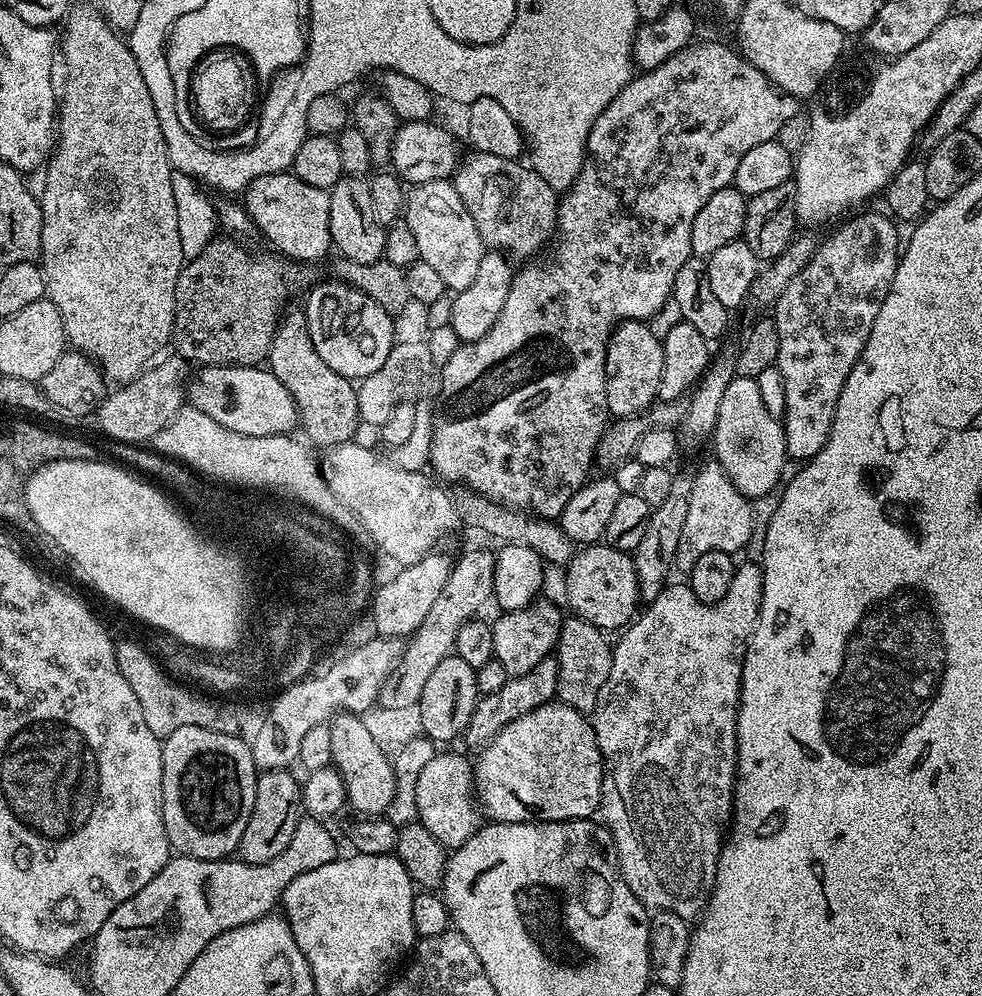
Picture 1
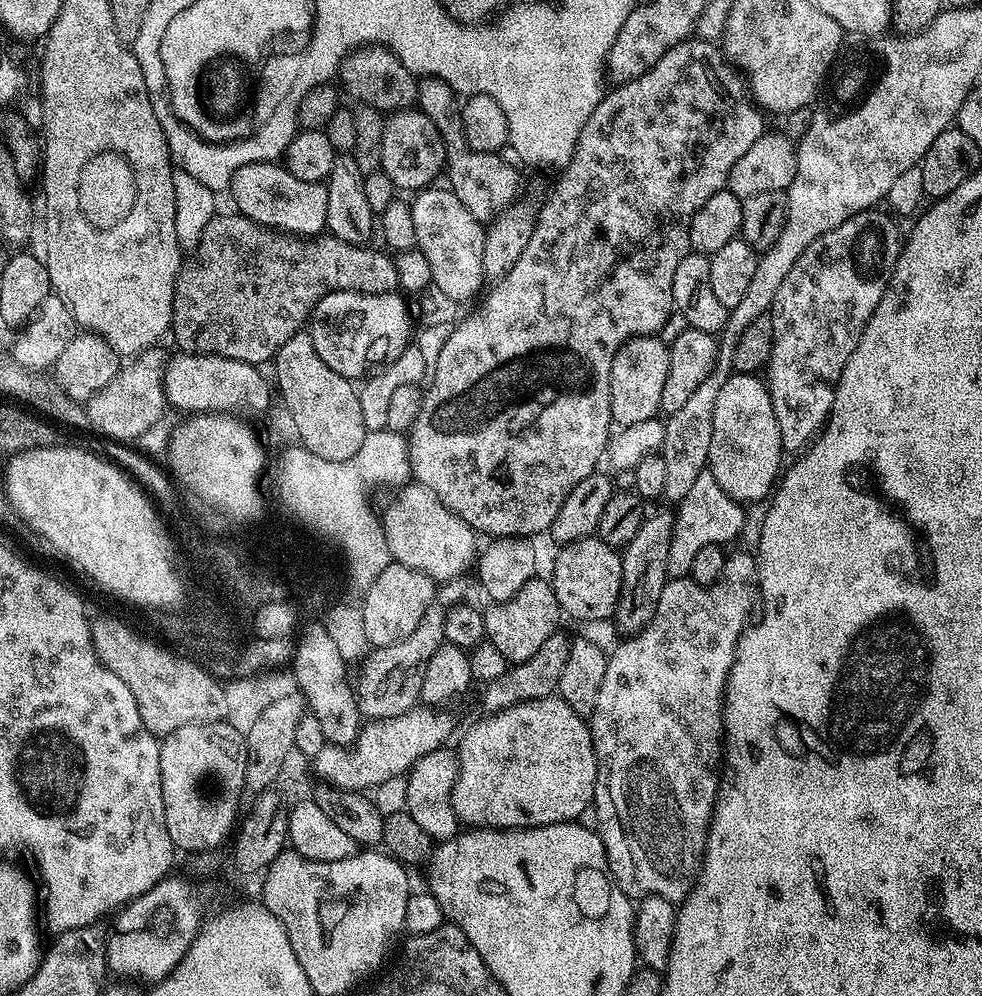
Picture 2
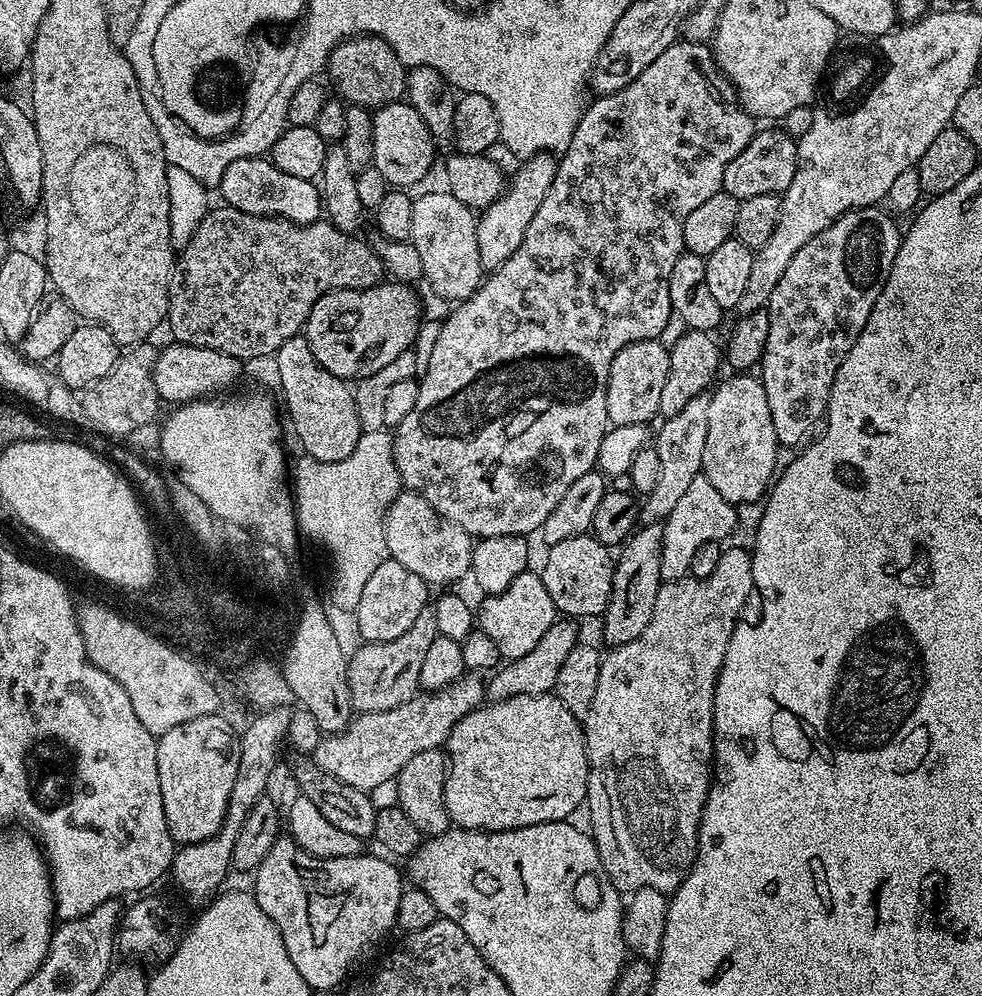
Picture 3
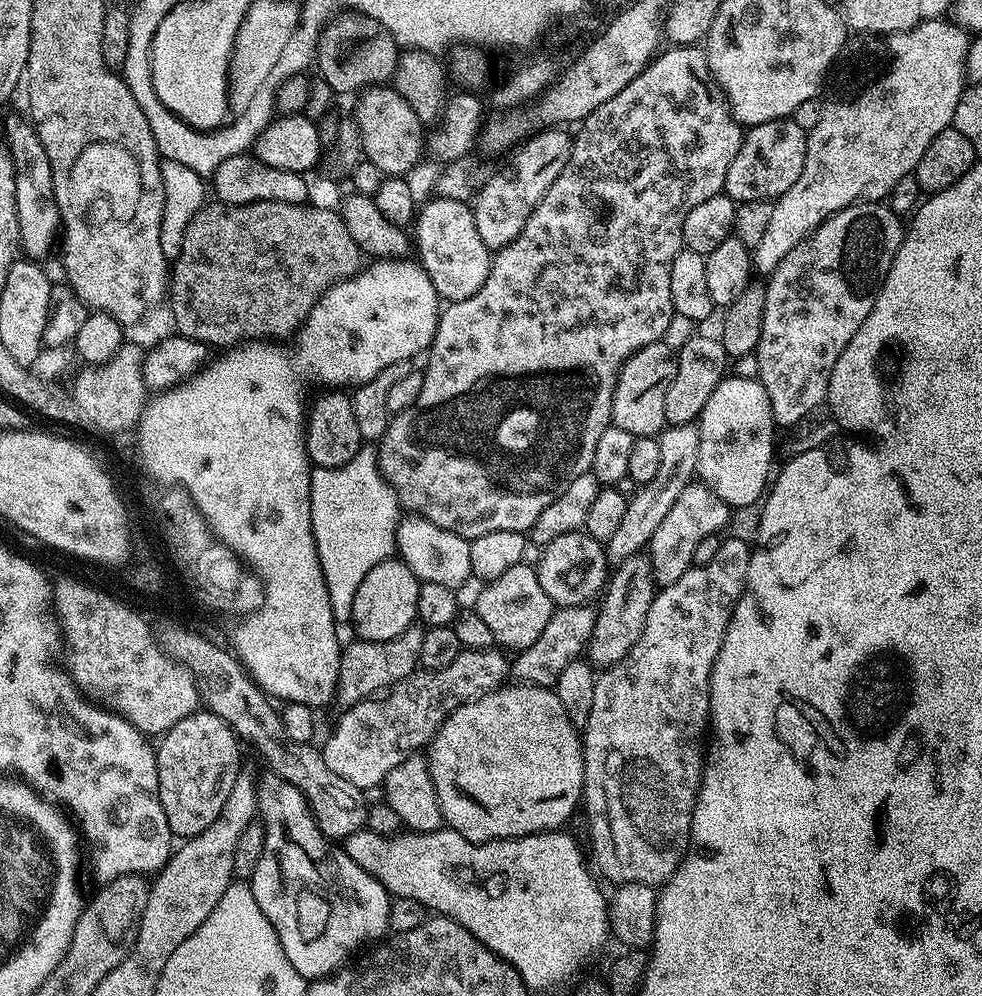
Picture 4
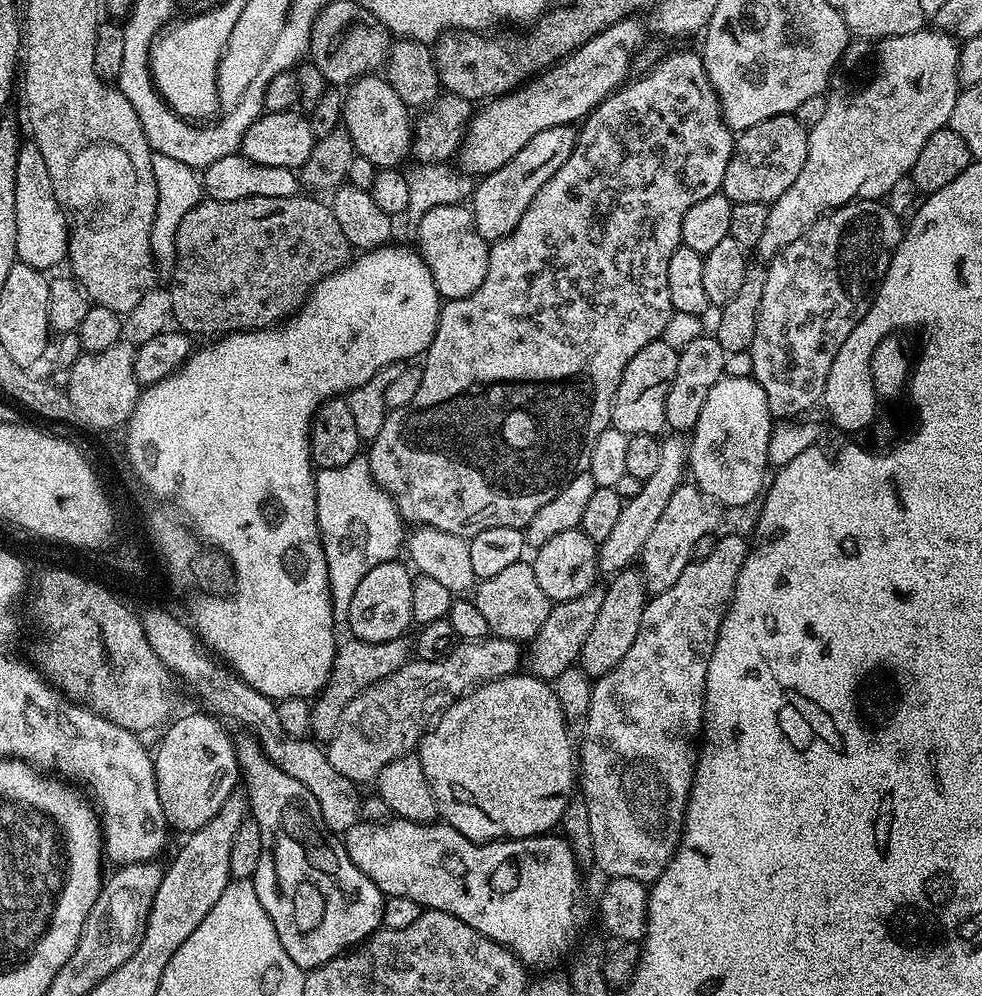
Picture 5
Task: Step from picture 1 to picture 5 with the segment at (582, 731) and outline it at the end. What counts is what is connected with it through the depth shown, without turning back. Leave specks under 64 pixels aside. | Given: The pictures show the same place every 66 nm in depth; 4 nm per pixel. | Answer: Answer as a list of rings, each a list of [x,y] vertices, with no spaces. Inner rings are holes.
[[[513,674],[497,680],[487,680],[485,684],[477,684],[471,692],[455,700],[439,716],[435,717],[429,731],[420,737],[418,755],[422,762],[422,770],[426,774],[426,782],[436,800],[436,806],[443,823],[450,825],[458,834],[477,842],[489,840],[521,840],[527,836],[542,836],[551,833],[557,827],[566,810],[570,797],[573,795],[572,783],[578,780],[578,760],[574,755],[573,737],[568,731],[568,723],[564,720],[562,706],[558,706],[556,689],[547,680],[531,674]]]

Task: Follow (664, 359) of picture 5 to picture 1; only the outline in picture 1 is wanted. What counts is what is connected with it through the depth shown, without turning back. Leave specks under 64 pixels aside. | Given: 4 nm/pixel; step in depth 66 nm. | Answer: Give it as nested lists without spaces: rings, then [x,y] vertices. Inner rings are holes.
[[[625,320],[613,327],[604,363],[606,402],[613,417],[639,416],[657,403],[663,361],[663,343],[658,338],[654,338],[645,321]]]

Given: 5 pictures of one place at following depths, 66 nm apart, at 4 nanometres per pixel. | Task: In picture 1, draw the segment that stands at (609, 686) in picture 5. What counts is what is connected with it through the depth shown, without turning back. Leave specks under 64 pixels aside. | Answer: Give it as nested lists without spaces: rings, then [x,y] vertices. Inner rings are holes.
[[[744,562],[737,567],[734,582],[730,590],[722,594],[716,604],[707,604],[699,600],[687,583],[669,583],[639,613],[632,623],[619,633],[620,641],[615,641],[612,649],[610,678],[598,694],[598,702],[590,714],[592,729],[598,742],[598,750],[604,759],[604,789],[600,799],[599,811],[604,812],[602,823],[616,843],[616,861],[620,863],[620,876],[630,886],[630,890],[649,910],[673,912],[683,920],[692,922],[708,907],[712,896],[712,887],[716,881],[720,849],[724,846],[726,833],[732,822],[732,792],[736,788],[736,723],[740,709],[740,683],[744,669],[744,655],[748,649],[748,640],[760,618],[760,603],[764,593],[764,570],[759,563]]]

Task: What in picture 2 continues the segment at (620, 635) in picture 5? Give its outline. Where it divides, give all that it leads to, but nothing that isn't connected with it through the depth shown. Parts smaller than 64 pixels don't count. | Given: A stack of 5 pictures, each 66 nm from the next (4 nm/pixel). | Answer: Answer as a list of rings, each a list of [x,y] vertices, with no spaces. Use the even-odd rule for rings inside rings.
[[[671,507],[660,508],[657,512],[649,511],[642,522],[642,530],[638,530],[638,534],[634,534],[634,538],[622,550],[624,588],[620,591],[620,602],[616,609],[614,624],[617,624],[624,634],[641,632],[650,622],[650,618],[654,618],[658,598],[662,598],[662,590],[670,579],[668,555],[675,521],[676,514]]]

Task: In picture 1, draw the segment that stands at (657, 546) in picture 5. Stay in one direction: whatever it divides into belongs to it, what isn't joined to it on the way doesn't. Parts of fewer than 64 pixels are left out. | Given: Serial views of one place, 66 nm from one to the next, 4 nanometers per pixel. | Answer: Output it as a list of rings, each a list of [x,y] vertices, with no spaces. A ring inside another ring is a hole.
[[[714,458],[709,464],[704,464],[691,477],[690,506],[686,509],[686,522],[682,525],[682,538],[678,538],[675,567],[681,568],[681,573],[687,574],[709,550],[739,553],[747,549],[748,539],[752,533],[752,506],[749,497],[743,496],[730,482],[730,478],[722,470],[722,466]]]

